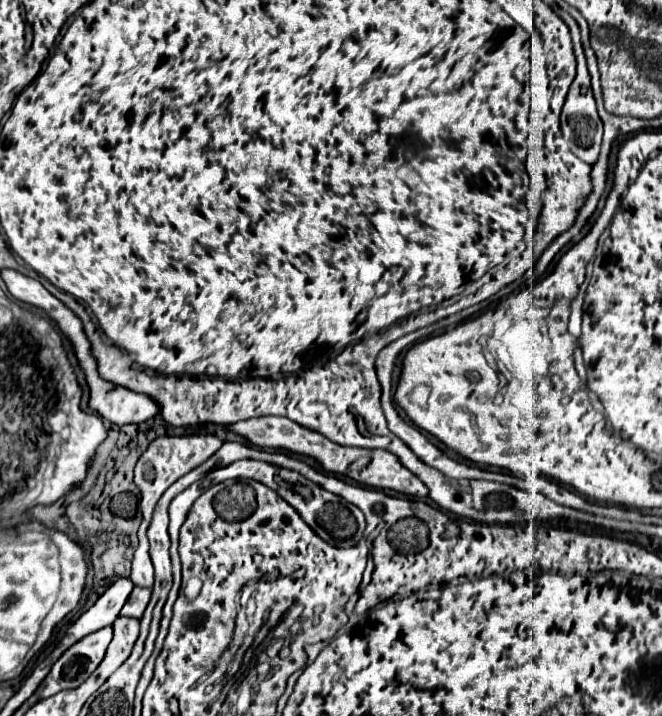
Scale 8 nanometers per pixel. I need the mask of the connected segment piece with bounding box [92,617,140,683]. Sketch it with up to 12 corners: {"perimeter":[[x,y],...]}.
{"perimeter":[[118,617],[114,639],[92,675],[104,683],[130,655],[140,621]]}

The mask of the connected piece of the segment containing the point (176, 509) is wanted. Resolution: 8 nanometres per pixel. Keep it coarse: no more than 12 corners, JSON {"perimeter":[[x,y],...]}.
{"perimeter":[[184,493],[170,503],[170,558],[176,599],[182,582],[178,553],[179,531],[190,509],[184,509]]}

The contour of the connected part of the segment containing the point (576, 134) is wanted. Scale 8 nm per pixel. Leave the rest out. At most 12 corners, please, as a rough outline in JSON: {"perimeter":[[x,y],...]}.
{"perimeter":[[570,13],[578,73],[560,125],[570,151],[594,165],[602,121],[596,113],[578,23]]}

